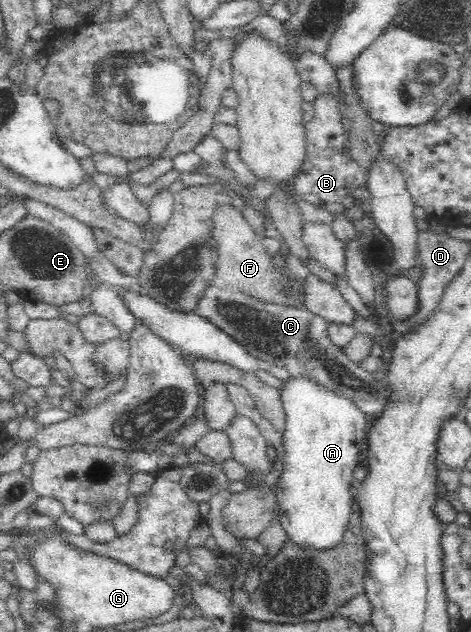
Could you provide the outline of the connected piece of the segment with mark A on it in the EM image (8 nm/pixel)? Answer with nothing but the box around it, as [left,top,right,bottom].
[274,377,367,552]

